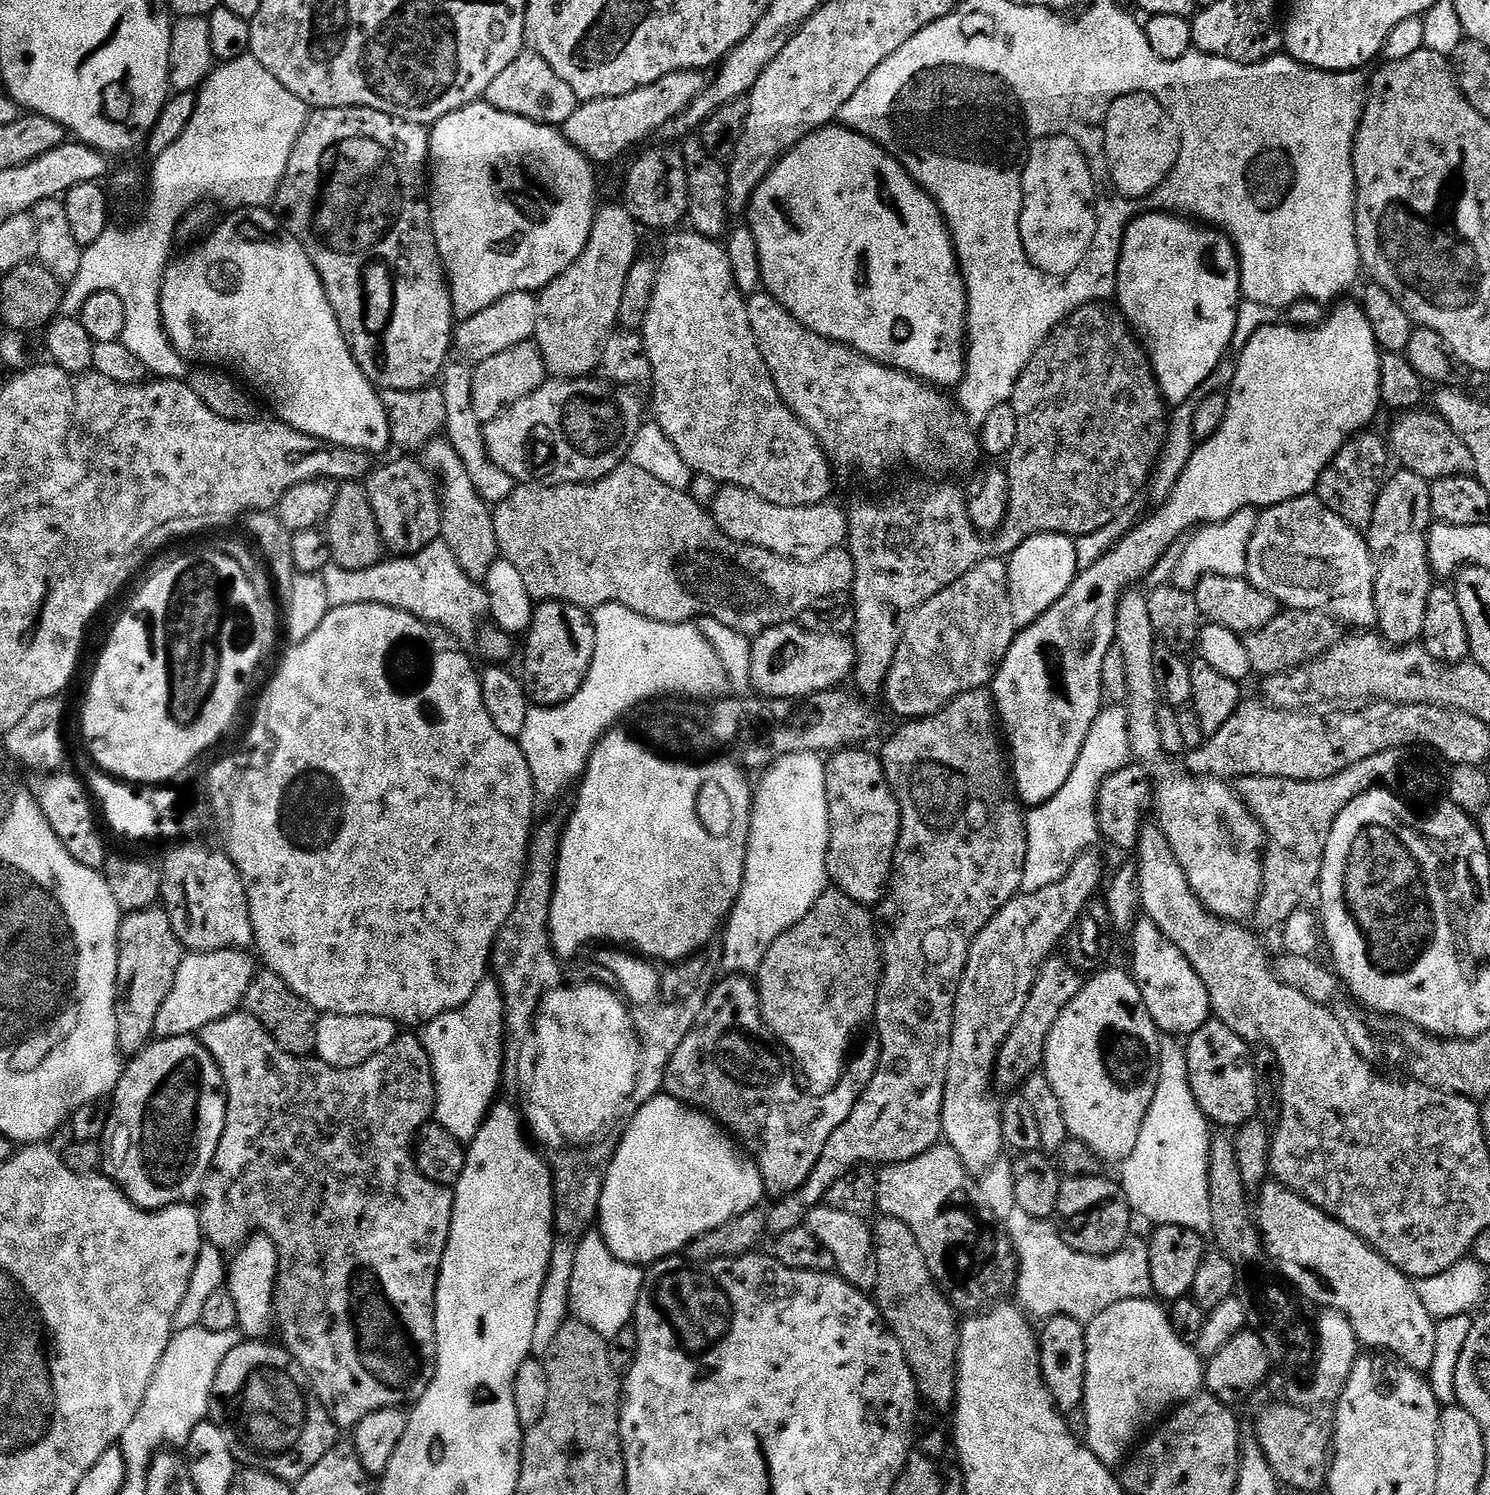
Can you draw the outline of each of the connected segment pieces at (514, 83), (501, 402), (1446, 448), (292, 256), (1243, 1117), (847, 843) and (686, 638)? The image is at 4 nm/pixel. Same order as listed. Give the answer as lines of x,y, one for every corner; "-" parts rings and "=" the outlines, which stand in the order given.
539,50
521,52
518,58
514,58
514,62
510,62
510,66
506,66
506,70
502,70
502,74
498,74
498,78
494,78
486,93
487,103
519,116
528,116
531,120
553,126
567,125
568,119
575,114
582,100
581,97
576,97
571,82
563,80
548,60
551,59
=
527,340
510,350
502,350
475,365
472,374
472,405
485,422
492,421
500,412
514,402
534,394
544,381
549,379
549,361
544,359
544,351
539,343
=
1410,410
1403,413
1403,417
1388,430
1389,441
1400,461
1402,460
1401,465
1429,480
1465,473
1466,466
1474,462
1466,436
1452,422
1445,420
1435,411
1420,411
=
240,206
237,209
233,216
228,216
221,222
220,229
218,229
218,224
215,231
203,242
200,242
205,242
205,244
197,243
195,245
197,248
193,252
188,252
185,256
177,255
168,265
164,275
160,305
164,314
164,329
168,331
168,337
172,340
173,346
193,361
195,361
194,359
205,360
208,363
205,365
208,366
240,364
241,370
248,375
249,381
247,380
247,383
249,385
257,384
280,407
279,419
292,425
293,428
297,428
299,432
316,436
319,440
329,440
332,444
345,444
348,448
359,448
369,454
375,454
375,452
382,451
384,447
389,447
392,444
392,427
390,426
385,397
383,395
380,397
376,393
375,386
368,381
363,366
359,364
361,361
345,333
343,324
340,323
340,318
332,306
332,301
328,299
324,280
320,277
320,272
316,268
312,256
305,248
304,241
291,227
286,226
285,221
275,211
273,211
274,213
271,212
271,207
=
1209,1018
1198,1031
1187,1037
1192,1093
1213,1125
1225,1124
1236,1130
1259,1113
1256,1111
1260,1108
1260,1076
1256,1073
1256,1060
1248,1048
1251,1048
1249,1041
1219,1018
=
840,750
831,757
830,760
830,792
834,797
834,803
832,804
832,850
830,853
831,863
834,865
834,880
836,880
843,891
853,895
862,904
867,904
869,906
875,905
874,902
883,901
886,893
890,888
890,881
894,876
894,865
898,859
898,849
900,846
900,821
902,819
902,804
898,798
890,798
886,794
882,794
882,788
880,788
880,794
870,794
872,790
868,790
870,784
860,784
860,776
856,776
854,770
850,768
856,768
856,766
848,766
848,764
854,764
854,762
848,762
850,760
850,750
=
601,604
594,612
596,625
596,650
586,682
563,704
533,707
529,711
524,727
518,736
518,743
528,758
536,795
541,801
556,800
579,781
588,768
592,752
609,731
631,708
643,700
655,701
663,692
685,692
688,698
724,698
729,695
730,683
725,660
713,643
713,637
699,628
699,623
685,622
671,624
646,616
627,604

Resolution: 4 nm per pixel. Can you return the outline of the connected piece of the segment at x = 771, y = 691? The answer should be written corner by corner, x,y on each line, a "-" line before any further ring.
800,622
766,628
752,640
752,688
762,696
781,696
784,700
795,702
815,692
830,692
839,689
840,683
853,675
855,666
856,645
849,637
847,640
832,632
815,632
812,628
803,628

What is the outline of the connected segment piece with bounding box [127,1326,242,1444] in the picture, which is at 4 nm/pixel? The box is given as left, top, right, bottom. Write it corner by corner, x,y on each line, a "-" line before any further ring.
197,1326
179,1329
169,1342
162,1362
158,1364
144,1404
138,1410
134,1422
130,1422
127,1435
140,1436
144,1444
150,1443
152,1436
191,1436
194,1426
209,1419
208,1407
214,1401
218,1370
226,1354
230,1354
230,1350
240,1343
242,1336
236,1328
210,1330

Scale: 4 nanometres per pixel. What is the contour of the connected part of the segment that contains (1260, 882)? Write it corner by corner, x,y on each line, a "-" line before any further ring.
1195,775
1172,776
1164,780
1154,792
1154,812
1160,815
1158,827
1164,831
1176,857
1188,874
1192,890
1204,901
1208,910
1222,918
1251,917
1264,888
1264,826
1252,814
1251,808
1235,791
1220,792
1221,785

